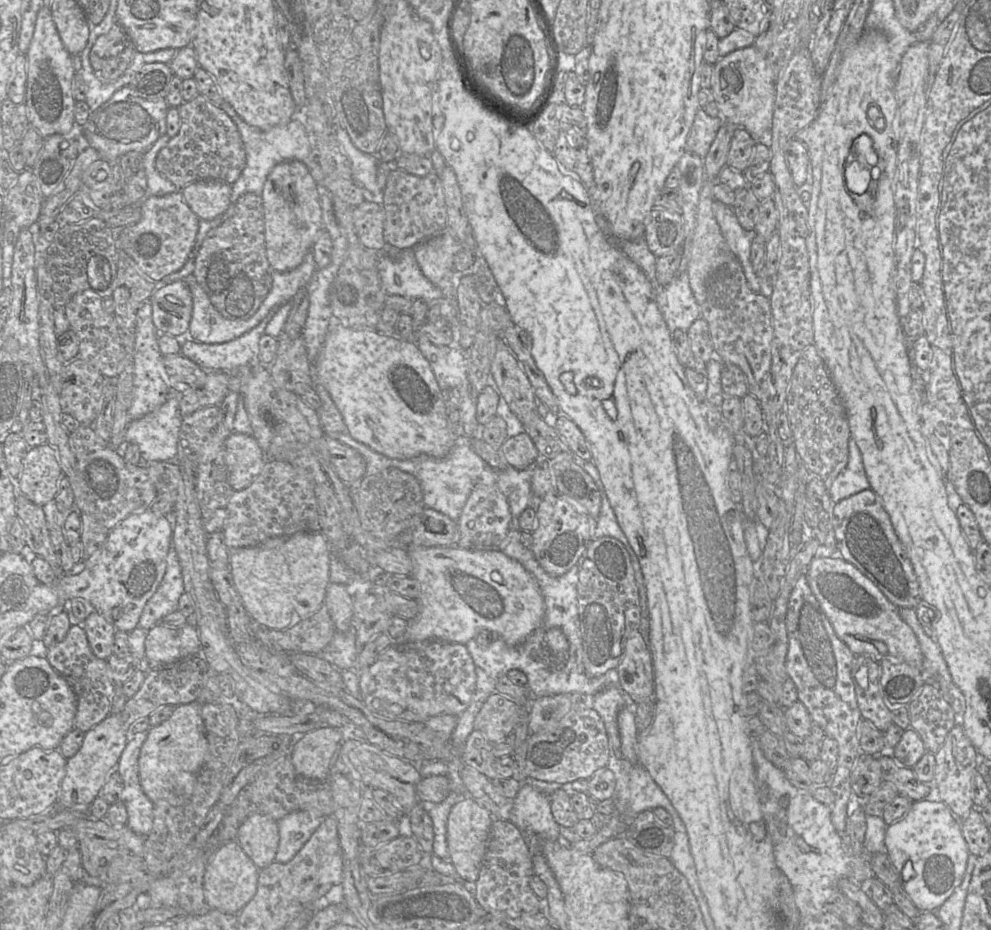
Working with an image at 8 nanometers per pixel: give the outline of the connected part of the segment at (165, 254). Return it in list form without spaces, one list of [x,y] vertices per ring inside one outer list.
[[[182,191],[164,196],[146,196],[140,203],[142,216],[138,223],[115,231],[115,244],[138,265],[142,273],[159,282],[179,271],[186,263],[199,229],[199,218],[186,203]]]

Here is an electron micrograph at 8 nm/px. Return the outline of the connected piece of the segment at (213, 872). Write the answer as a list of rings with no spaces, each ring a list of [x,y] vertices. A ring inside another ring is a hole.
[[[236,839],[222,844],[212,855],[205,872],[204,890],[208,906],[239,914],[257,892],[260,871]]]

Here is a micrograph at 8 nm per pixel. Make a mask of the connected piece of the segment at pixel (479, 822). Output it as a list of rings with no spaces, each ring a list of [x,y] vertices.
[[[467,797],[458,802],[450,811],[447,824],[450,861],[454,865],[460,880],[468,885],[474,885],[479,877],[492,823],[491,813],[472,797]]]

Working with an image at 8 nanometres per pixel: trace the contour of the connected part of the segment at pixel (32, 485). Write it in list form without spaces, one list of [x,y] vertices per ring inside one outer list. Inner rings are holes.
[[[48,443],[30,447],[23,459],[22,471],[15,480],[19,494],[24,495],[38,506],[50,506],[59,490],[59,482],[64,477],[54,449]]]

